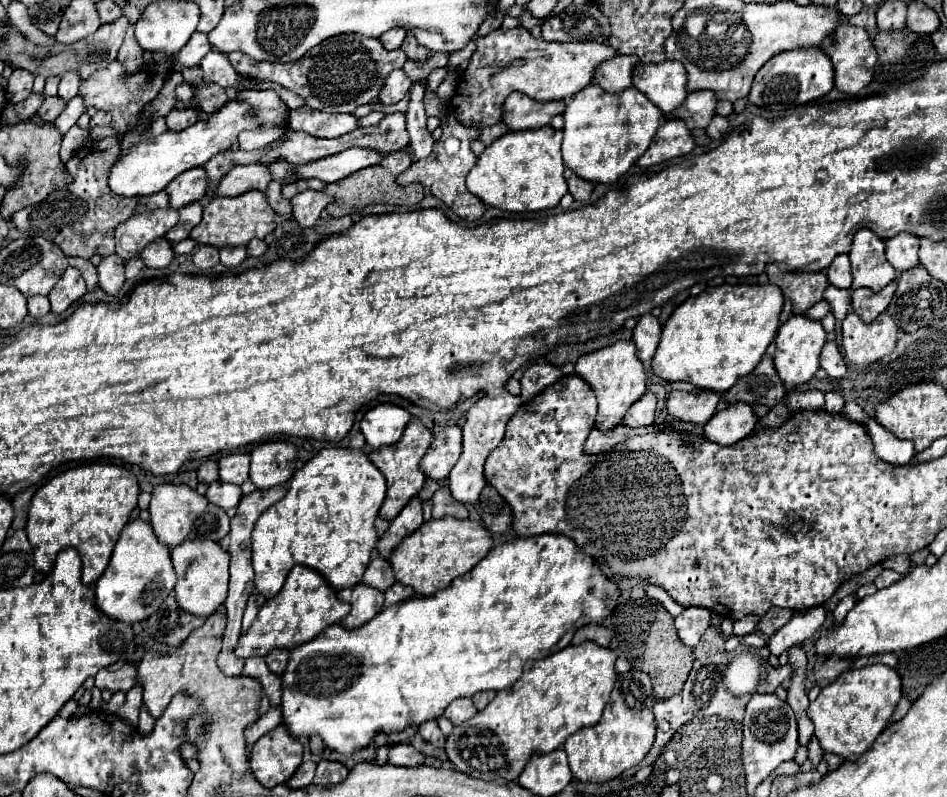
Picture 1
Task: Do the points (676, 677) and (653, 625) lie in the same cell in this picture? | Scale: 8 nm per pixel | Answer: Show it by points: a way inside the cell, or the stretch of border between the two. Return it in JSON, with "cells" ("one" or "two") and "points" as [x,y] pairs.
{"cells":"one","points":[[659,650]]}

